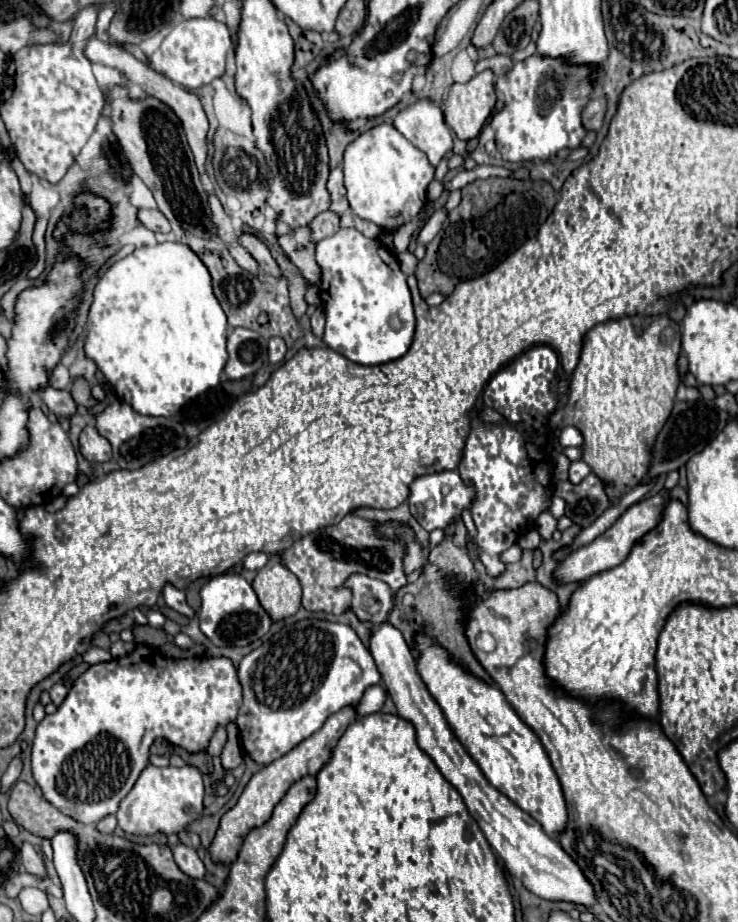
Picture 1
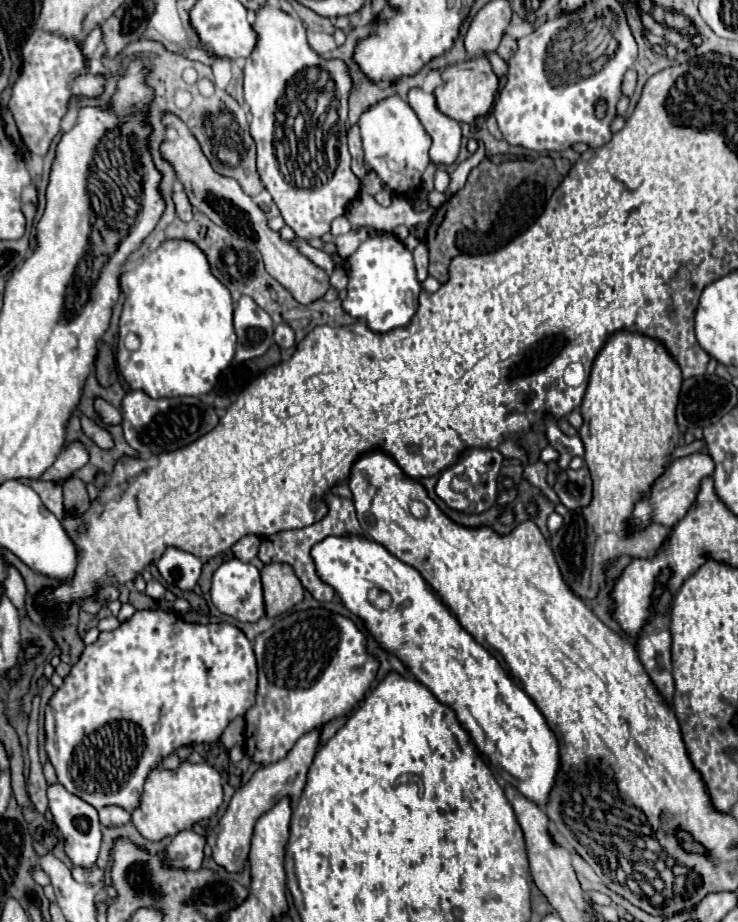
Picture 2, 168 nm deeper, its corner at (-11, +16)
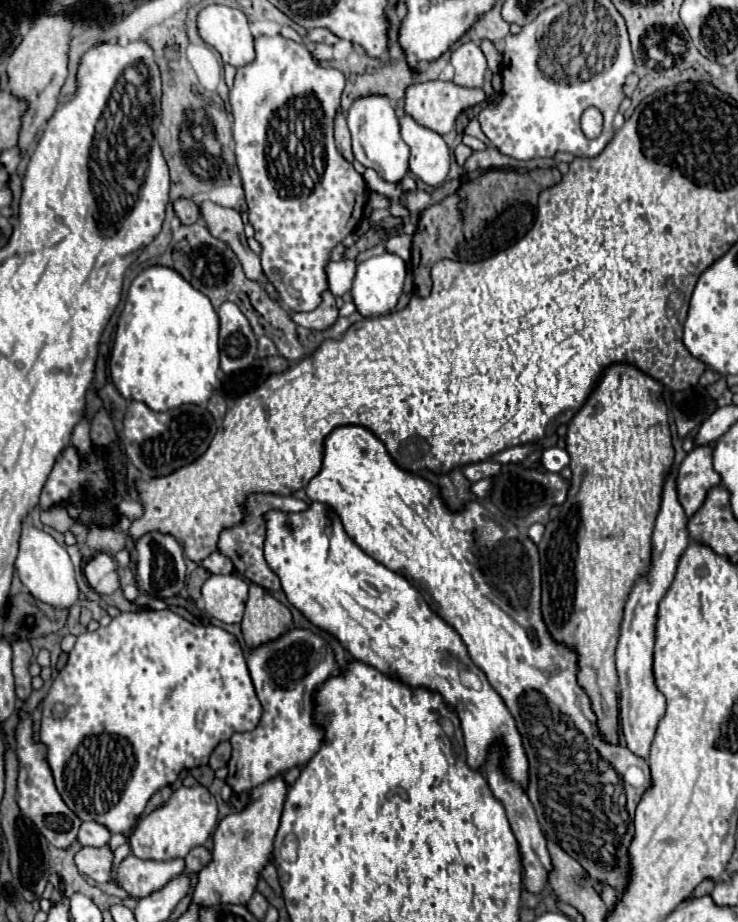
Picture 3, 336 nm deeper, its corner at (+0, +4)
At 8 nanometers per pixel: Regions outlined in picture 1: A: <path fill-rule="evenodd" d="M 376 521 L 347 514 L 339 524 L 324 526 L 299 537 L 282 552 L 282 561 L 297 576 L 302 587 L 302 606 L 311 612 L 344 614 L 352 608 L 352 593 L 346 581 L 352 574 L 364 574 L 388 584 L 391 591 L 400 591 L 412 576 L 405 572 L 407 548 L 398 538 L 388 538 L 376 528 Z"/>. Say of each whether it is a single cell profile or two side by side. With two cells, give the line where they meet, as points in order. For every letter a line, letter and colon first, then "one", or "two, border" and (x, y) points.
A: one

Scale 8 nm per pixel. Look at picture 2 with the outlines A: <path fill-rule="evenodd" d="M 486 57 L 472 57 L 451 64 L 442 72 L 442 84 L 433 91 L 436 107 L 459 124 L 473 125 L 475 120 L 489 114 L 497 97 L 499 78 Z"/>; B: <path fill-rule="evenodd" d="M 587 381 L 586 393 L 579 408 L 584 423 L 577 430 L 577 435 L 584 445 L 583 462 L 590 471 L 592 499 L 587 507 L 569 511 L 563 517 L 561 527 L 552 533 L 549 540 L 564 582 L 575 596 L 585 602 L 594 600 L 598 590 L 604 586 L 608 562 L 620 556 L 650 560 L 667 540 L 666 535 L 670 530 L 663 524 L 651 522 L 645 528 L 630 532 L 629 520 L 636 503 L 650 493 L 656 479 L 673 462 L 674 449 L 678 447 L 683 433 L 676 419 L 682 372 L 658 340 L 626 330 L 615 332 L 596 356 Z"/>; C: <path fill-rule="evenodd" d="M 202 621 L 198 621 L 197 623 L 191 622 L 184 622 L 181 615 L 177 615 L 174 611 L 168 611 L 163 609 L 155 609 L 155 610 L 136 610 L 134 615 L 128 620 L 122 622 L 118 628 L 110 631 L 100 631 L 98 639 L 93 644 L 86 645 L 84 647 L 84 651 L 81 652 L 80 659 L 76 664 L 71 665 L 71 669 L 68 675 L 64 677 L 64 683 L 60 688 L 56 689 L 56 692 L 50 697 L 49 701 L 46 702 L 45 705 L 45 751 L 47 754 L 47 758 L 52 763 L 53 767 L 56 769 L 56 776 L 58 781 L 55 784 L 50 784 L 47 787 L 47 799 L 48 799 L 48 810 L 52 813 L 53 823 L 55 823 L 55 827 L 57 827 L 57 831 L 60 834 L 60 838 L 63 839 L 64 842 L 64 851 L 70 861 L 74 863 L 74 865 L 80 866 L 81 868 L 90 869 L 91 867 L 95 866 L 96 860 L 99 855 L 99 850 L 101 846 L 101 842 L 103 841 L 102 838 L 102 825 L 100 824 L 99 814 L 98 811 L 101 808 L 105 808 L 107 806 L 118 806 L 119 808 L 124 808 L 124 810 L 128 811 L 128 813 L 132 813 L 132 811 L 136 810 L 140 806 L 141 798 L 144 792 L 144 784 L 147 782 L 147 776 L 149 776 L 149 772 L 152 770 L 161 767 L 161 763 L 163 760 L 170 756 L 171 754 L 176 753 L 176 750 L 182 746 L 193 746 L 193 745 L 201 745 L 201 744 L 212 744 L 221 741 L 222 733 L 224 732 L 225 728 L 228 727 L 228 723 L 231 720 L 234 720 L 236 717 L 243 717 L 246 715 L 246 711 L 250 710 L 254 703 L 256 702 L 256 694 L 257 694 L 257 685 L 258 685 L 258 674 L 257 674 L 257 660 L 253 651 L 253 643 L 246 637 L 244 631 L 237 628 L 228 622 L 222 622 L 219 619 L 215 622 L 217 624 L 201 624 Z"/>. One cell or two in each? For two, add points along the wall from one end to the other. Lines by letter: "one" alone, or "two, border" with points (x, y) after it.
A: one
B: one
C: two, border (57, 782), (61, 783), (71, 793), (87, 801), (97, 811)

